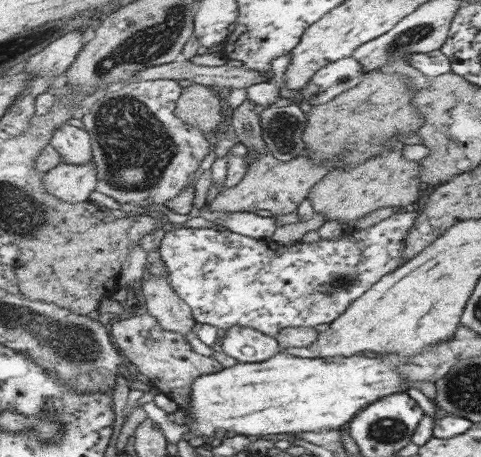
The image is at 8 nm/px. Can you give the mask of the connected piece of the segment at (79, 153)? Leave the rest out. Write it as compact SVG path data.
M66 123L57 126L50 144L63 156L65 163L83 166L83 163L94 160L91 136L85 129L77 126Z

